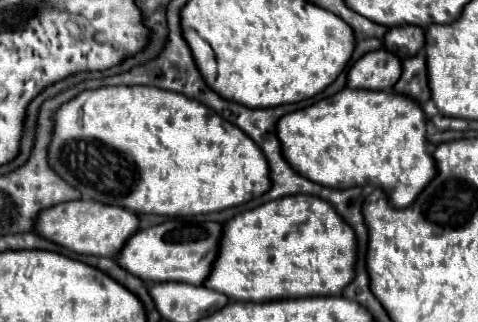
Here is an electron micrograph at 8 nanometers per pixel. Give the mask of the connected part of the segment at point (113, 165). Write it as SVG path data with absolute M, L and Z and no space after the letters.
M106 86L86 90L62 104L54 114L54 138L50 166L70 186L92 200L114 204L138 214L192 216L220 212L262 196L270 186L270 170L264 152L238 126L226 122L212 108L184 94L152 86Z

